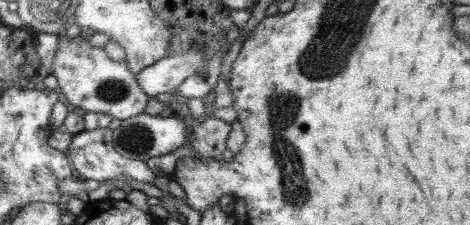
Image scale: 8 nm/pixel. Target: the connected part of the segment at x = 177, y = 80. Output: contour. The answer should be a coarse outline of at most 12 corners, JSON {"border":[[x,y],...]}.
{"border":[[201,44],[135,75],[151,97],[175,94],[204,67]]}

